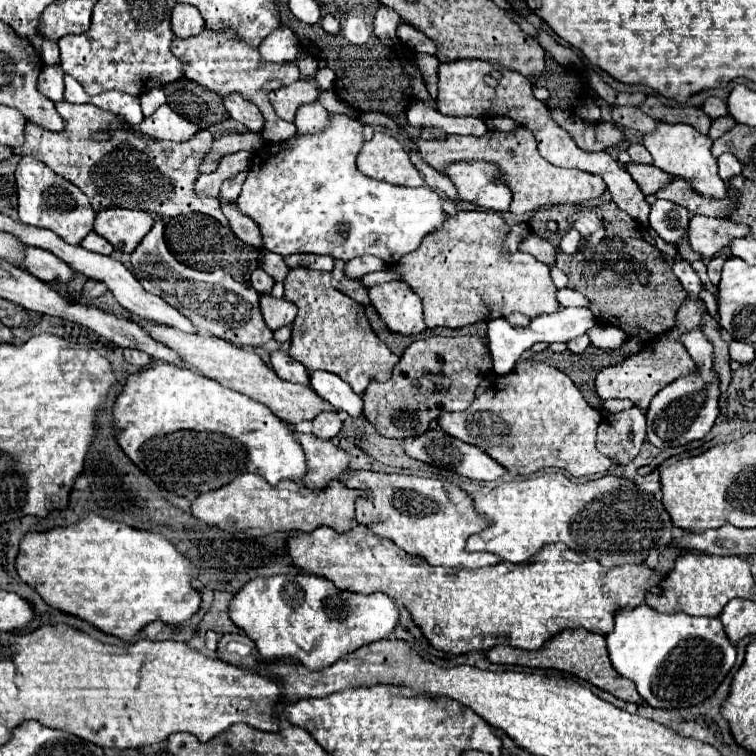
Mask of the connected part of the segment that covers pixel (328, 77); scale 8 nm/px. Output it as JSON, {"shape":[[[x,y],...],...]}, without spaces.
{"shape":[[[330,68],[318,69],[315,73],[315,78],[318,84],[324,90],[332,90],[334,88],[334,83],[336,81],[336,74]]]}

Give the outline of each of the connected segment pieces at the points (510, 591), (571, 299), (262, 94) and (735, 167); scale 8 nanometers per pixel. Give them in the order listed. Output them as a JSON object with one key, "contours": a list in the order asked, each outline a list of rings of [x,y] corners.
{"contours":[[[[354,525],[346,533],[334,533],[330,527],[314,529],[312,533],[290,533],[286,541],[286,561],[302,569],[304,573],[320,575],[332,581],[340,591],[352,593],[376,593],[382,591],[396,603],[402,603],[412,621],[422,629],[428,643],[444,653],[470,653],[470,651],[488,651],[496,645],[510,645],[518,649],[538,649],[544,641],[560,633],[562,629],[584,627],[590,633],[608,635],[614,629],[614,615],[620,609],[634,609],[644,603],[645,594],[654,591],[662,581],[662,575],[642,565],[624,565],[624,567],[604,567],[598,561],[582,561],[582,554],[572,551],[563,543],[552,543],[542,549],[534,559],[526,563],[502,561],[494,567],[480,569],[450,569],[434,567],[422,561],[420,557],[408,555],[394,541],[378,537],[366,525]]],[[[558,289],[556,299],[562,307],[588,307],[588,299],[572,289]]],[[[204,29],[200,35],[190,37],[190,39],[176,37],[170,45],[170,51],[174,53],[174,57],[178,57],[182,61],[182,73],[186,79],[196,81],[198,85],[202,85],[218,95],[240,93],[240,95],[248,97],[250,101],[254,101],[266,119],[264,129],[262,129],[262,137],[266,143],[282,143],[296,133],[294,123],[282,121],[274,113],[274,109],[268,101],[268,93],[262,89],[264,83],[268,83],[272,79],[280,79],[284,85],[298,81],[300,71],[294,63],[264,63],[264,65],[260,65],[260,53],[256,49],[252,49],[250,45],[242,45],[242,41],[234,39],[232,33],[228,33],[228,31],[212,33],[208,29]]],[[[724,153],[722,157],[718,157],[718,175],[722,181],[730,181],[732,177],[740,175],[740,171],[742,171],[742,165],[732,153]]]]}

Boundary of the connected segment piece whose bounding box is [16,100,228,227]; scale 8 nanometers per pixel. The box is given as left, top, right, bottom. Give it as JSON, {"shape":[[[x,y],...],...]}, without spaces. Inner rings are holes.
{"shape":[[[63,100],[55,103],[55,108],[59,115],[66,121],[66,129],[60,133],[52,133],[46,131],[34,123],[28,123],[24,133],[26,133],[26,141],[22,147],[16,149],[18,155],[32,155],[38,161],[42,161],[44,165],[48,165],[52,171],[56,171],[58,175],[62,175],[64,179],[70,179],[76,187],[82,189],[82,193],[90,199],[92,209],[94,211],[104,211],[110,207],[124,207],[124,209],[142,209],[142,211],[154,211],[166,217],[176,217],[180,213],[204,213],[214,217],[220,225],[228,227],[228,221],[220,209],[220,201],[218,199],[210,199],[210,197],[200,197],[194,191],[194,183],[198,179],[198,165],[202,163],[204,155],[210,151],[212,147],[212,133],[202,129],[198,131],[190,141],[186,143],[174,143],[174,141],[142,141],[134,129],[122,129],[116,127],[120,123],[124,123],[122,119],[118,119],[118,115],[98,109],[90,104],[71,104]],[[98,131],[110,131],[112,139],[110,141],[94,141],[92,135]]]}

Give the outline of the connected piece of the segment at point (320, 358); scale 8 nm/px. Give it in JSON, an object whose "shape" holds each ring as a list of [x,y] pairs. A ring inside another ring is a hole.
{"shape":[[[292,269],[284,281],[284,299],[298,307],[298,315],[292,323],[290,357],[300,361],[308,369],[322,369],[344,379],[354,393],[362,395],[370,381],[388,381],[398,357],[376,337],[372,331],[364,307],[350,301],[344,293],[330,285],[330,273]]]}

